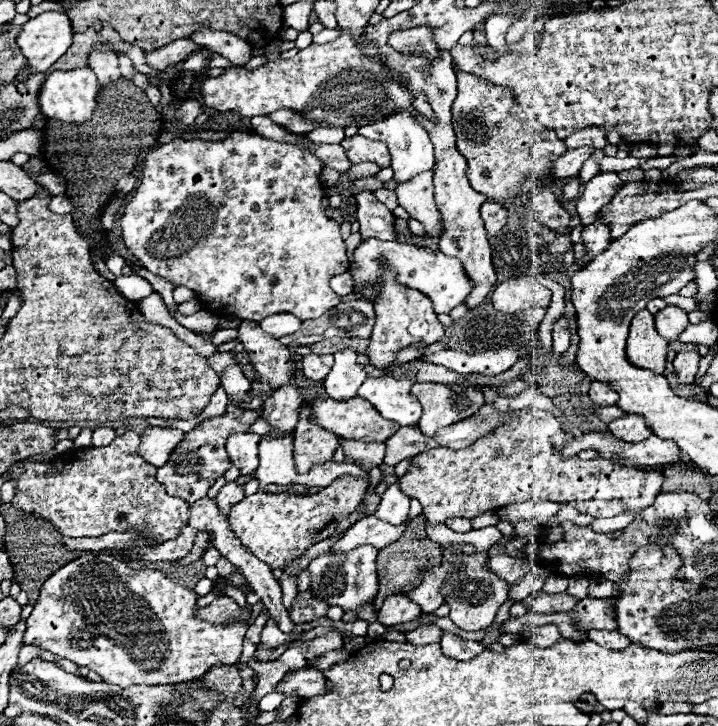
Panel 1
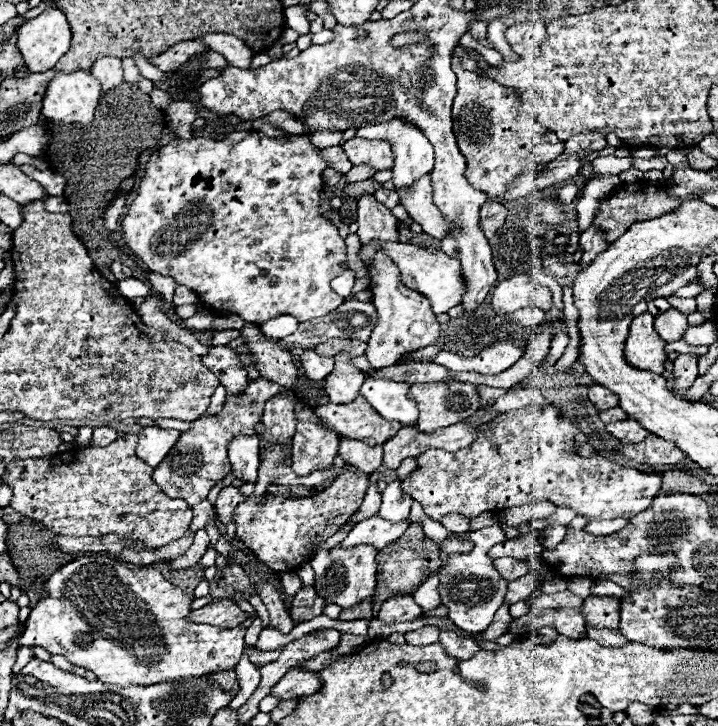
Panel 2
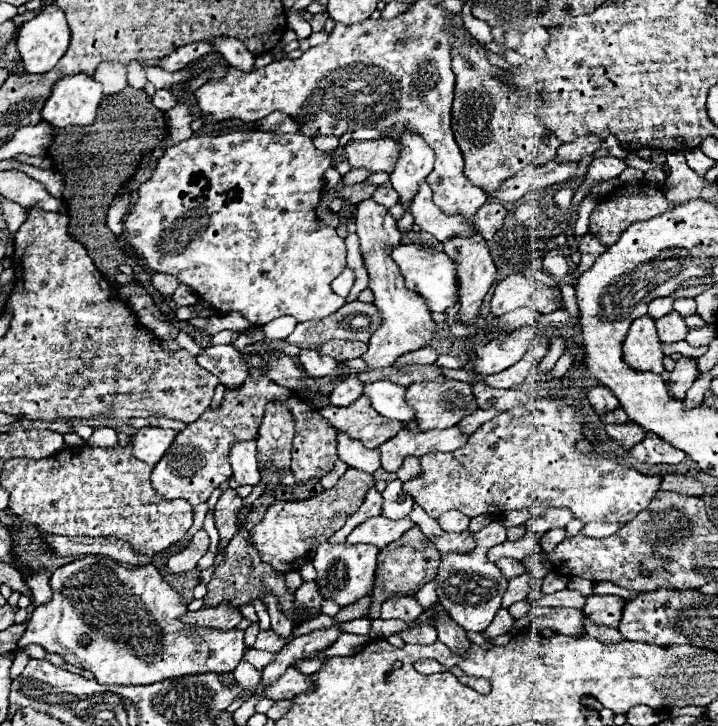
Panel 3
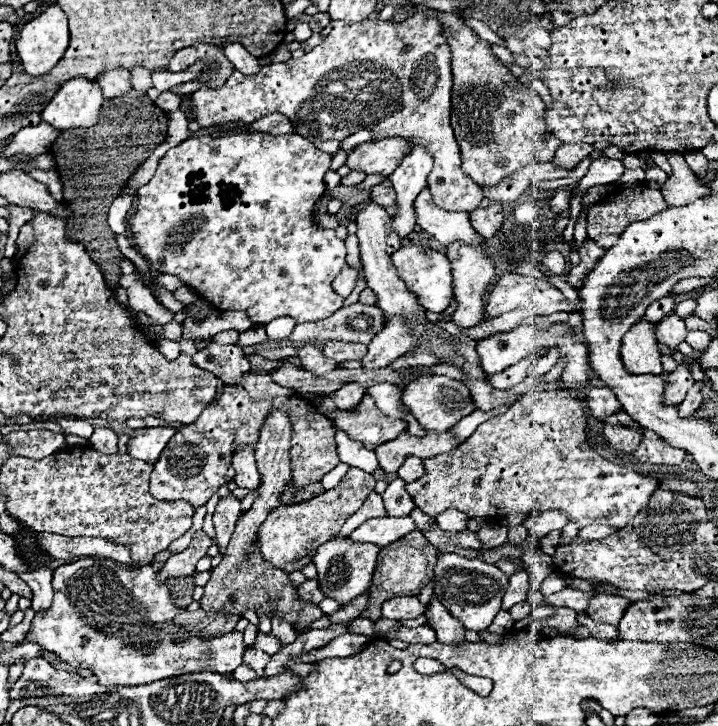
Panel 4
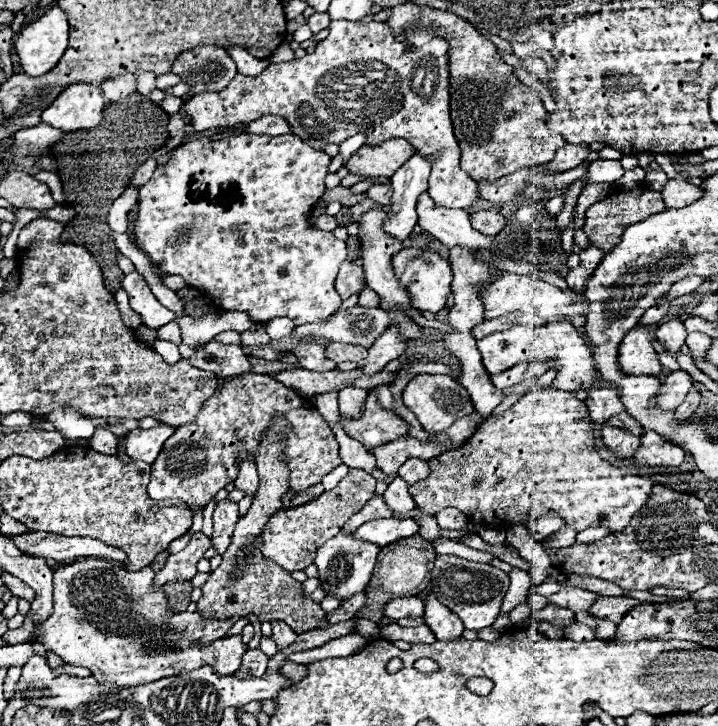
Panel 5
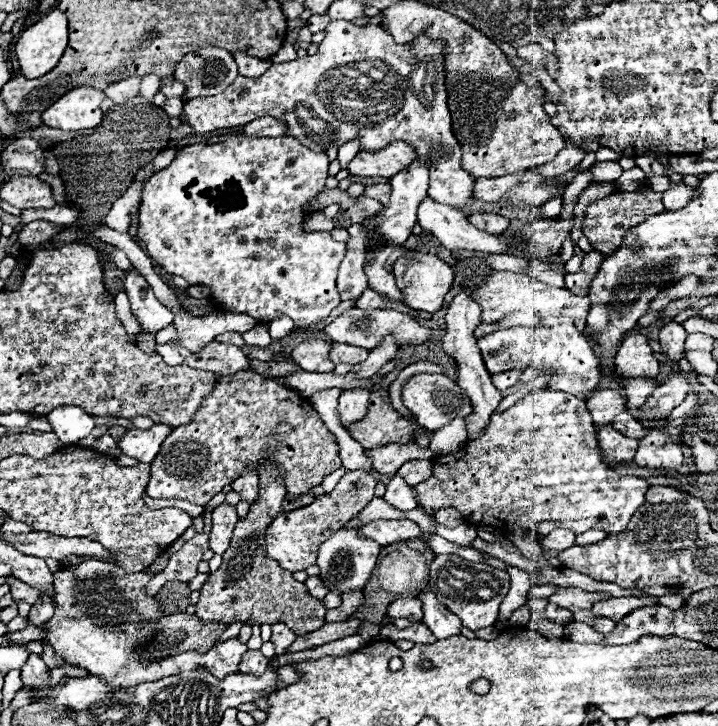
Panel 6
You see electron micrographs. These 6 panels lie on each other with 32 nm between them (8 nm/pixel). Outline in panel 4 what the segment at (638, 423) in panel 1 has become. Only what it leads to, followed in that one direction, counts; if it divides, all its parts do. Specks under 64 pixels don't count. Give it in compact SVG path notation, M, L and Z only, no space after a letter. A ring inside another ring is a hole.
M604 426L604 440L614 446L620 454L632 454L642 440L642 432L624 428L624 426Z

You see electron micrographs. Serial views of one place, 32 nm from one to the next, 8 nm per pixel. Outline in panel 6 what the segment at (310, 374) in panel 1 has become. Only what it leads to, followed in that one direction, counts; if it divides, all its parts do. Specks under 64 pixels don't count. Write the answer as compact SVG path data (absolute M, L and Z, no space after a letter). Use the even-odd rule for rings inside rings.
M306 338L300 344L294 346L292 350L292 362L306 372L332 372L334 370L334 362L328 358L332 348L332 340L330 338Z

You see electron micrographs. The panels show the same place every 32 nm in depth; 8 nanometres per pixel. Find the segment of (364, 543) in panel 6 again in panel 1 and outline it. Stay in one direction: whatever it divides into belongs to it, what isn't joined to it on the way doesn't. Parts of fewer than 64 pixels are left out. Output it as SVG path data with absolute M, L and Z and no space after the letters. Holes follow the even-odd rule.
M360 546L350 552L322 552L318 558L310 562L312 572L312 594L326 604L340 606L342 610L354 610L370 600L374 600L378 592L378 576L376 576L376 548Z

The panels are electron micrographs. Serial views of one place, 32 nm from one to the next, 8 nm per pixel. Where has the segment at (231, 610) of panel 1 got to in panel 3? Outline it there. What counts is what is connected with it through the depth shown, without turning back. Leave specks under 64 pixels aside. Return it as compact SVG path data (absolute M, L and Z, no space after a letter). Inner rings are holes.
M218 606L218 608L200 608L192 614L182 616L182 622L188 624L190 628L214 628L220 632L228 632L230 628L236 628L238 622L244 616L238 610L228 612L226 606Z

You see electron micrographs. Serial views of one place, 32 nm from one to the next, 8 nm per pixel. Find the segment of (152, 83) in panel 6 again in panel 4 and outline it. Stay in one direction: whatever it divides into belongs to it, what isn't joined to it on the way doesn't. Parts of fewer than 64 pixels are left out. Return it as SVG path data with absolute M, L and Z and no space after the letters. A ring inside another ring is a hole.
M134 68L132 70L132 82L134 82L134 90L138 90L142 94L146 94L152 88L150 72L148 70L142 70L142 68Z

